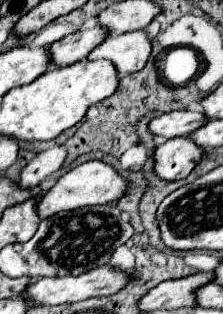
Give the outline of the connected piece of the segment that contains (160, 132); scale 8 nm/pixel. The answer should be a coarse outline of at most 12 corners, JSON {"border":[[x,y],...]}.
{"border":[[170,111],[150,119],[152,135],[190,135],[204,123],[202,113]]}

